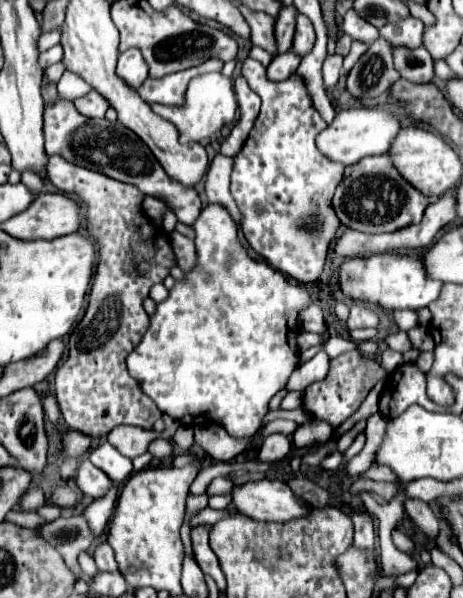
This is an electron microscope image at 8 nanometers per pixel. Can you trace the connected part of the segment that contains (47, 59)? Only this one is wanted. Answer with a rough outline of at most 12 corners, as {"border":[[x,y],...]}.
{"border":[[55,47],[43,51],[39,57],[43,69],[63,59],[63,49]]}

